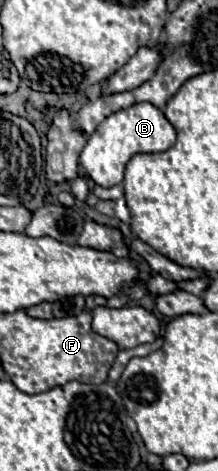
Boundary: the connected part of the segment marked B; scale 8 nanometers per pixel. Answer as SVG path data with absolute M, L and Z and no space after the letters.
M140 102L126 110L108 116L96 132L88 138L84 150L80 152L80 164L84 172L102 188L118 186L124 180L124 168L134 154L140 152L164 152L176 142L176 132L166 116L152 104Z

